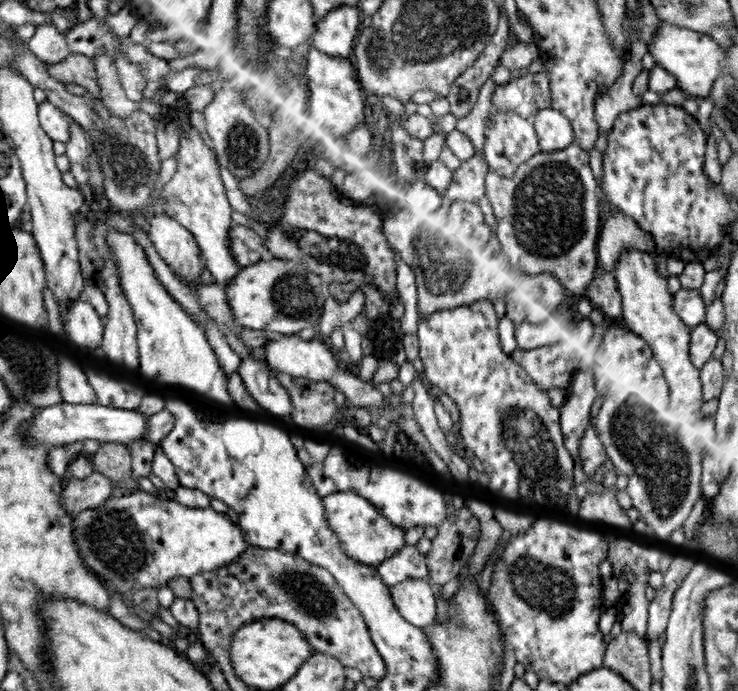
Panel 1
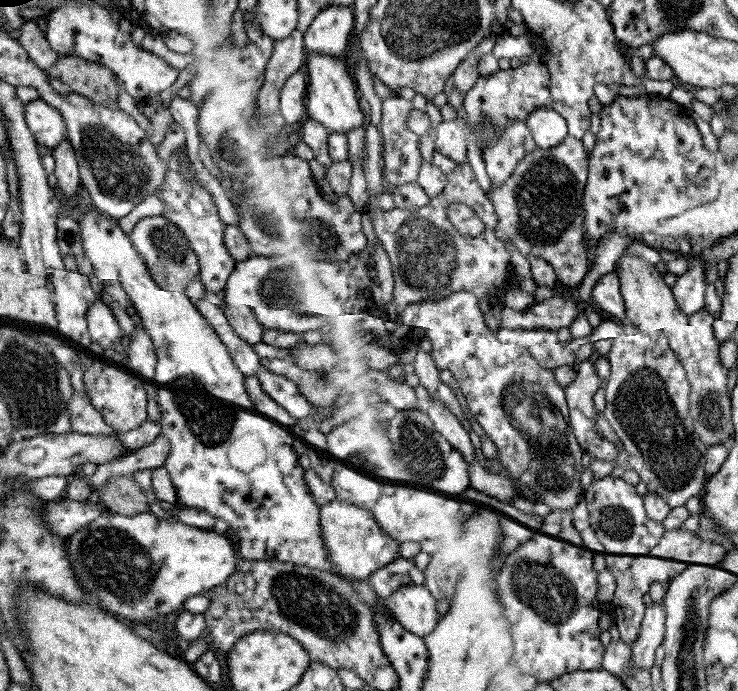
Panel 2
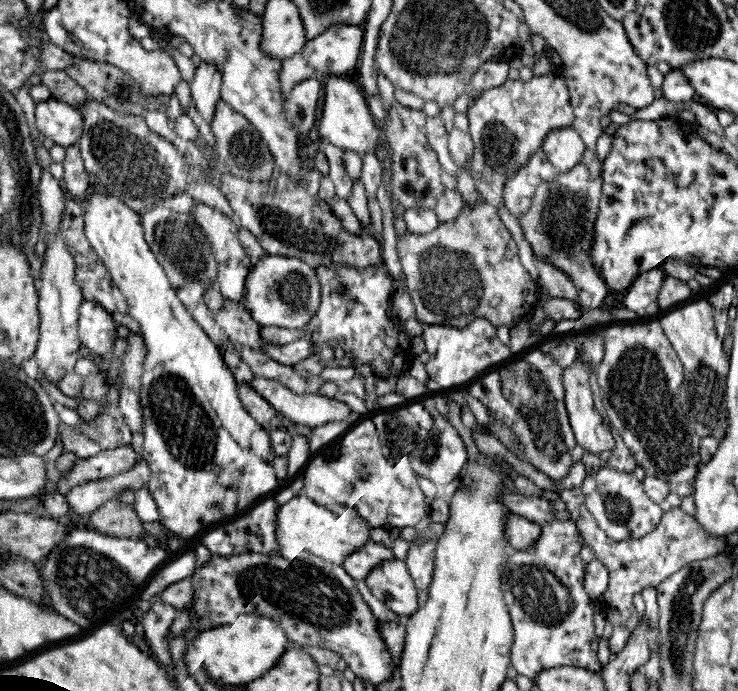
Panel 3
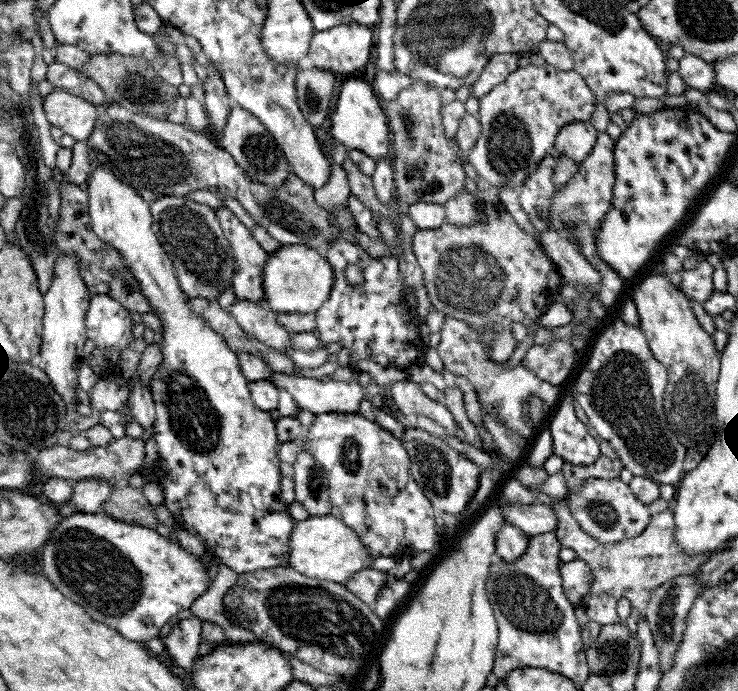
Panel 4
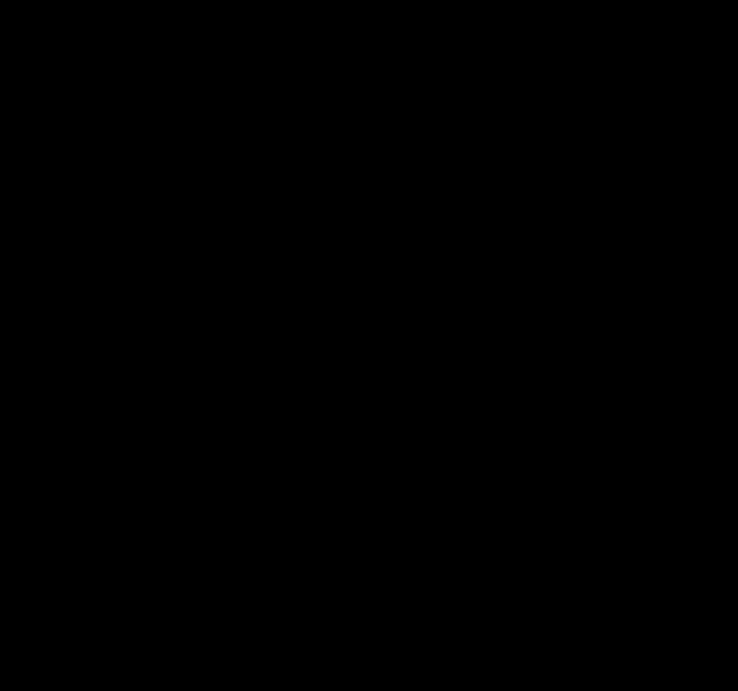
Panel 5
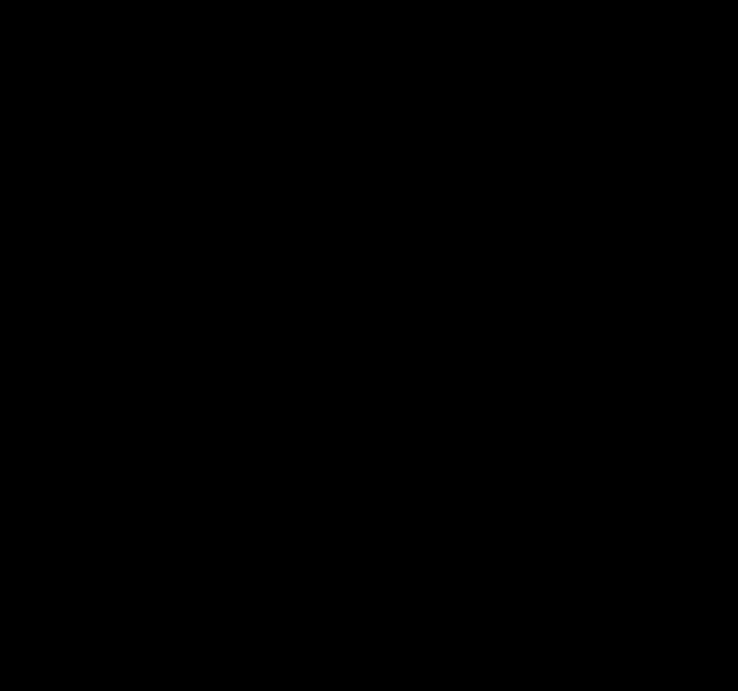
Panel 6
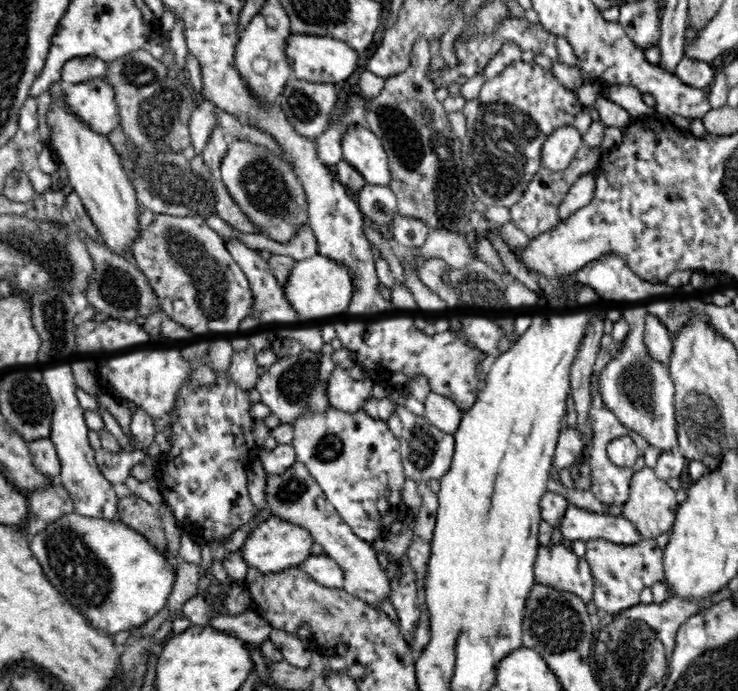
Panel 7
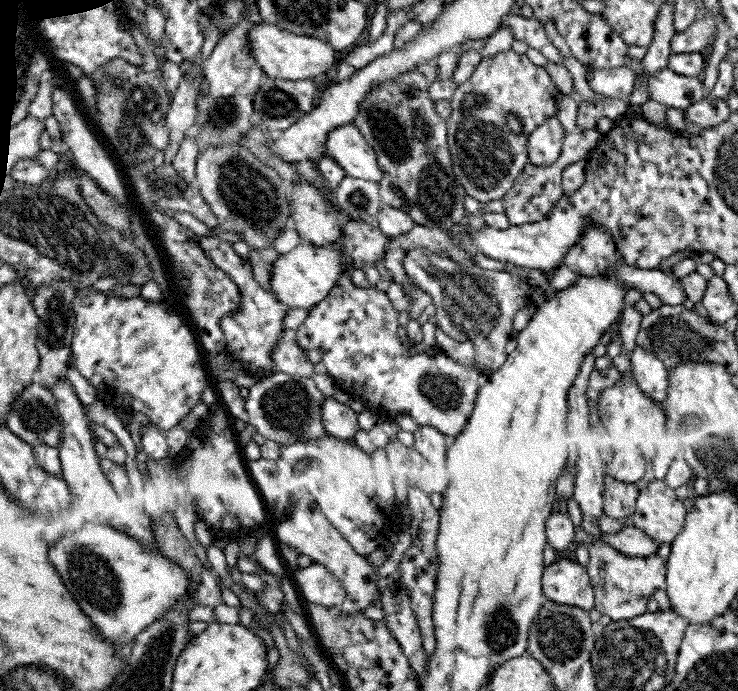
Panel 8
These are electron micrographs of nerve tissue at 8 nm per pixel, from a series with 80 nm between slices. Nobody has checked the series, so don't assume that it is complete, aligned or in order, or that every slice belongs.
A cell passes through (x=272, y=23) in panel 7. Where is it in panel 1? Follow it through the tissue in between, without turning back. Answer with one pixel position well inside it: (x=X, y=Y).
(x=291, y=22)

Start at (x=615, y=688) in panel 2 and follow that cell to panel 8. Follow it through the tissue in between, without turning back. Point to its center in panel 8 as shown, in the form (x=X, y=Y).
(x=521, y=682)

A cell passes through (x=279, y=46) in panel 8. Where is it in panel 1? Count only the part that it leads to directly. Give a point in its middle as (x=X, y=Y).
(x=335, y=34)

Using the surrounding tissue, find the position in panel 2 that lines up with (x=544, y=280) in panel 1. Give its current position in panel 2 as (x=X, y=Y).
(x=537, y=273)

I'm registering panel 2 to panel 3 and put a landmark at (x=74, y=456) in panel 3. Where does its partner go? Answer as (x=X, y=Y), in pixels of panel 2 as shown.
(x=94, y=438)

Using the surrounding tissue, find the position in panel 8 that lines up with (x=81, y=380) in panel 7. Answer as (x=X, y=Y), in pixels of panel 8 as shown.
(x=86, y=392)

